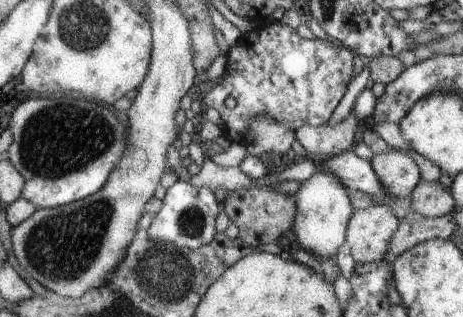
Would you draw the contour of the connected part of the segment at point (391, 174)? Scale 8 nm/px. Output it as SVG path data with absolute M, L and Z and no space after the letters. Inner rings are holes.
M385 151L374 155L370 163L389 197L405 198L422 181L419 167L406 152Z

